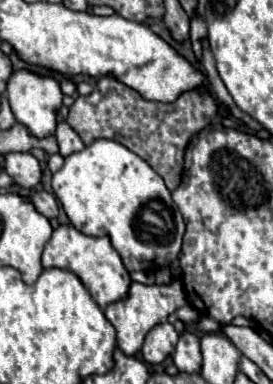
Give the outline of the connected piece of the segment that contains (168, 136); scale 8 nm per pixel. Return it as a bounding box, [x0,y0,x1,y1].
[66,75,218,191]

